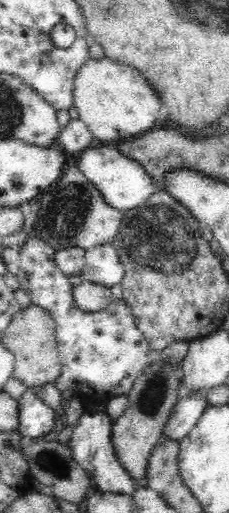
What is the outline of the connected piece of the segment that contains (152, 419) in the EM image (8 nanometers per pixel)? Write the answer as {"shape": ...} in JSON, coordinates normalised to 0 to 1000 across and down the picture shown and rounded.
{"shape":[[[703,704],[655,706],[603,737],[585,739],[576,756],[555,762],[559,784],[537,805],[485,827],[485,862],[515,899],[585,934],[585,943],[638,947],[638,912],[646,893],[672,869],[712,852],[716,830],[751,797],[777,784],[777,766],[795,752],[795,706]]]}

